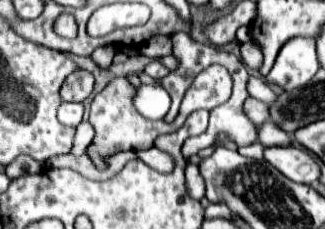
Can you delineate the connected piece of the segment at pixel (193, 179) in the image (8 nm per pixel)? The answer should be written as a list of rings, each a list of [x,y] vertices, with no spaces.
[[[192,162],[186,164],[186,186],[188,186],[188,194],[192,198],[200,200],[204,196],[204,178],[202,178],[198,166]]]

